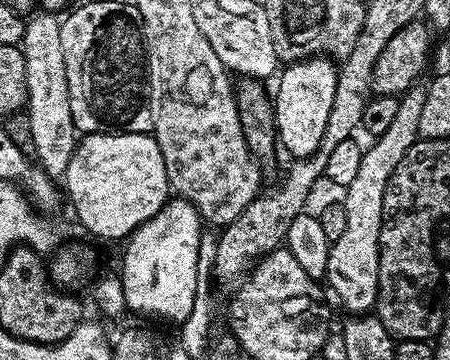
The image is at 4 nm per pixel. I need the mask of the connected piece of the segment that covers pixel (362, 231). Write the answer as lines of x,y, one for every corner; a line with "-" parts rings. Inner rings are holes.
412,88
399,98
397,116
393,116
393,124
385,128
383,134
374,139
375,142
363,151
363,159
353,180
345,188
345,196
341,201
345,208
345,232
336,242
331,243
329,252
329,268
325,279
331,285
333,293
351,316
362,316
374,311
379,287
379,245
381,244
381,220
385,204
385,188
389,184
389,176
405,160
405,152
411,145
420,141
421,111
425,105
426,89

